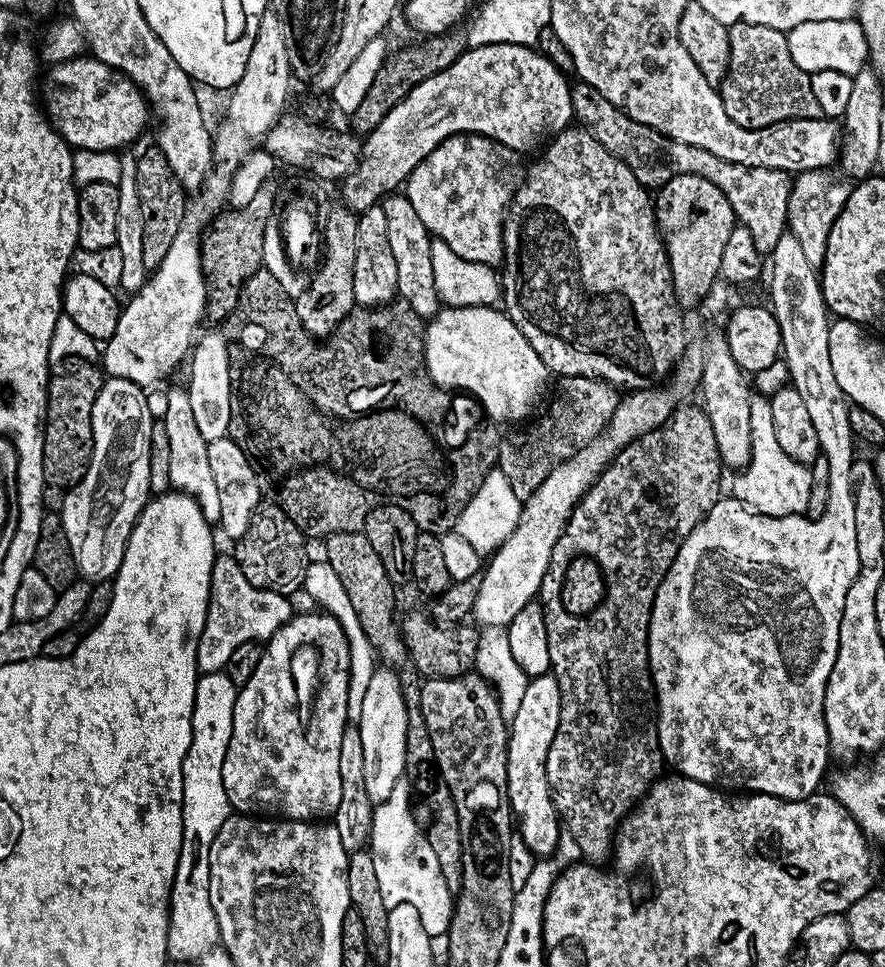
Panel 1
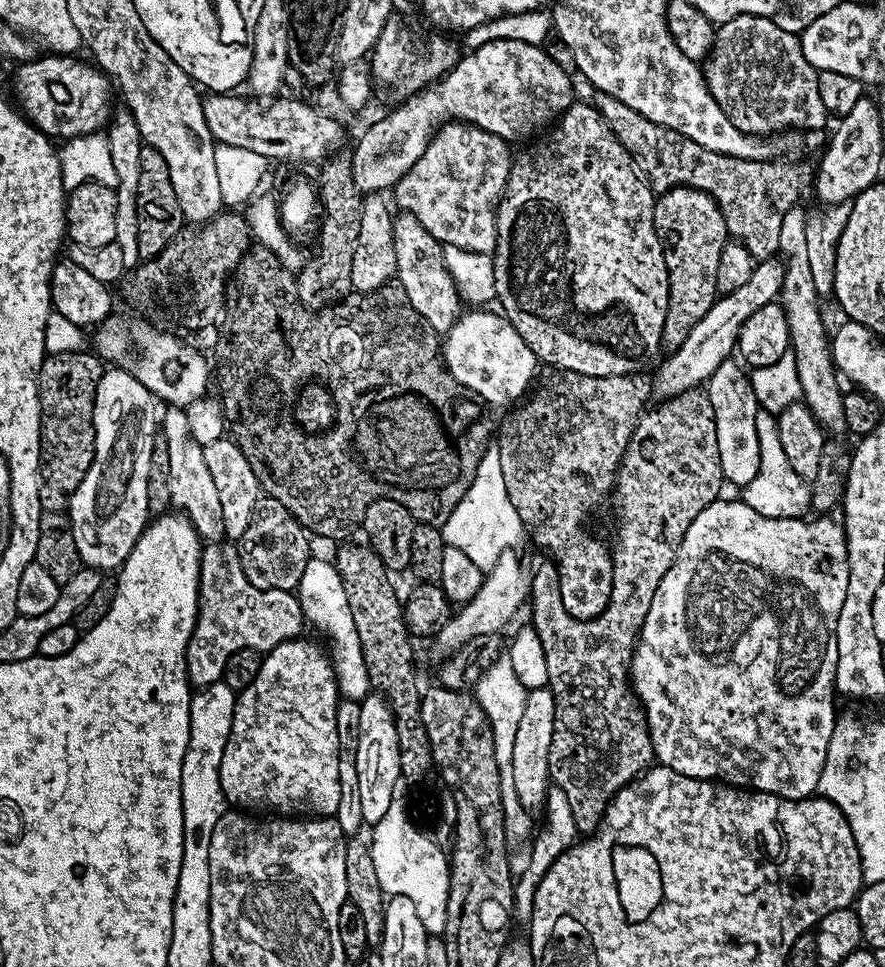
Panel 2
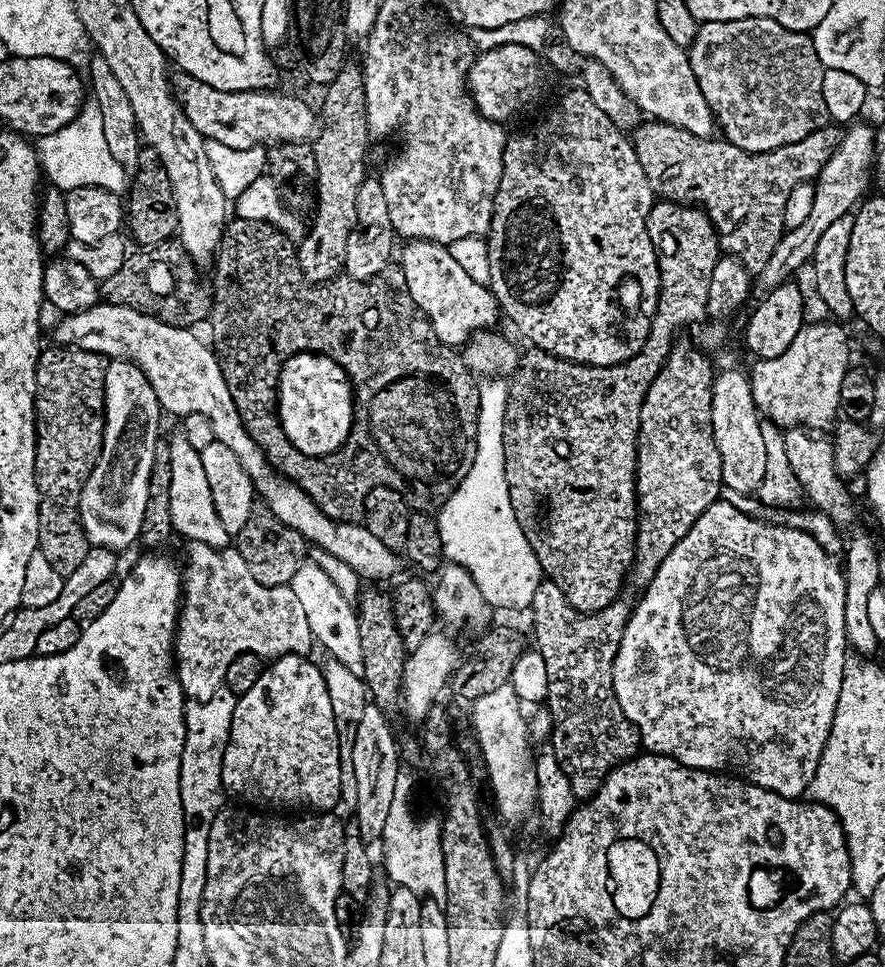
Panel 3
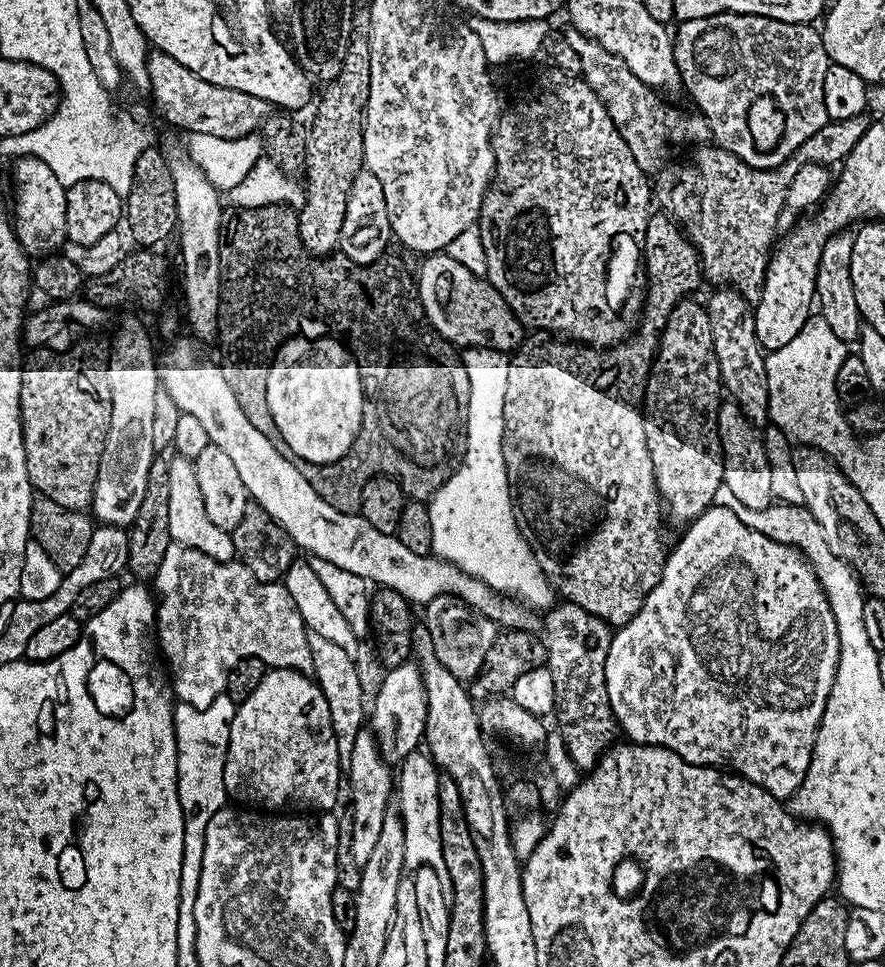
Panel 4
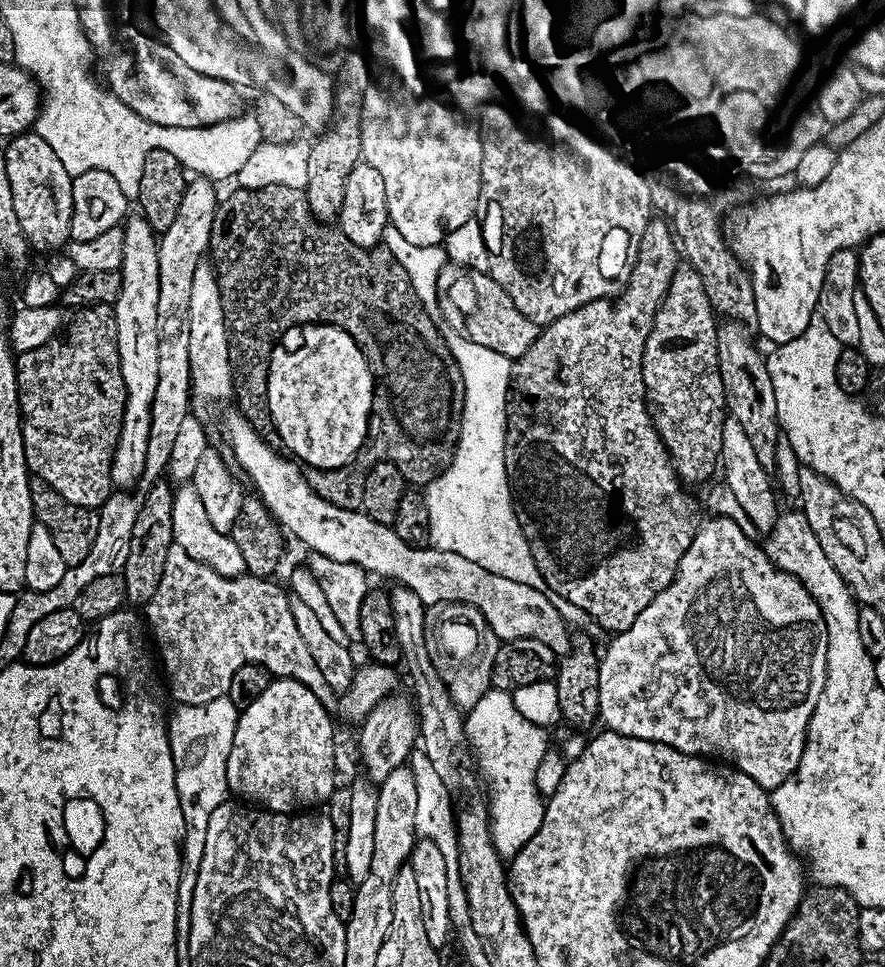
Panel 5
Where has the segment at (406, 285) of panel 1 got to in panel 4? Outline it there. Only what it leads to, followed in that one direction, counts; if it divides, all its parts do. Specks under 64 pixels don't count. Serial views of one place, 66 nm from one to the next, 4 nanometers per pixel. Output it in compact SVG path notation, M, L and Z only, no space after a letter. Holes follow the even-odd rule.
M447 252L431 253L416 273L417 298L426 318L442 339L461 349L491 348L494 352L515 353L526 339L525 325L512 312L501 292L487 279L477 277Z

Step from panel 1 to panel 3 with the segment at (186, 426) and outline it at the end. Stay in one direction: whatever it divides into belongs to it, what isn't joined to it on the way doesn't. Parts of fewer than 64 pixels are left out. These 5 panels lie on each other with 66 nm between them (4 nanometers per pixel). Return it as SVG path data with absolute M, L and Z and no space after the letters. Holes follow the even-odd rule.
M176 430L167 445L170 450L170 518L173 533L177 537L185 536L188 542L204 542L214 548L229 547L230 537L226 526L222 526L222 518L218 518L218 510L214 508L214 494L206 478L206 469L202 466L200 449L190 446L190 438L186 438L180 430Z

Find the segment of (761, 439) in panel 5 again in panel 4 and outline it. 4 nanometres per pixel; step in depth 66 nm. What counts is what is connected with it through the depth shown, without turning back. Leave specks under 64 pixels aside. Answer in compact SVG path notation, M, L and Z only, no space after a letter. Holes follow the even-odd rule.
M720 286L709 300L706 300L708 317L710 318L710 330L714 334L714 354L718 358L718 370L720 371L720 383L723 391L728 392L731 399L742 410L742 414L753 426L764 426L768 419L768 383L766 382L766 366L764 358L765 349L761 348L756 333L756 314L753 305L742 294L731 286Z

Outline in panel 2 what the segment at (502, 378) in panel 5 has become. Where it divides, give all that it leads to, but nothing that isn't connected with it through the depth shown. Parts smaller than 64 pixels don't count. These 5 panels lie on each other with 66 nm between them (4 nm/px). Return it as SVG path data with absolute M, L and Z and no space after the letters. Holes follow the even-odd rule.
M489 446L484 449L484 457L478 462L478 470L470 489L472 492L468 494L464 504L450 514L450 518L442 526L444 543L447 547L462 550L462 554L467 554L474 566L490 570L504 551L517 547L516 543L526 533L526 525L518 518L518 510L514 510L510 503L510 494L506 494L506 478L502 478L499 447Z

